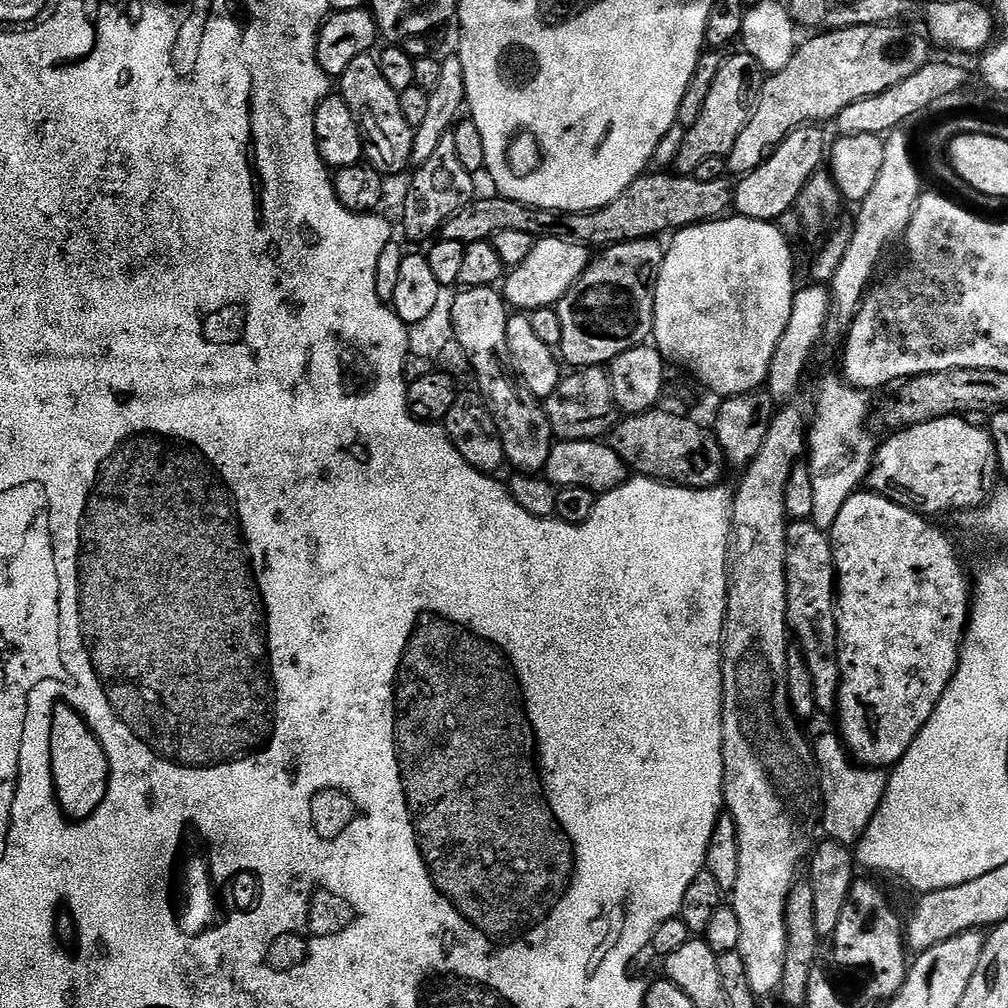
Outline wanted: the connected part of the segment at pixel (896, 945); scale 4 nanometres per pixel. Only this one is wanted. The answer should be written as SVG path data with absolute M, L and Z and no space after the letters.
M853 879L846 906L842 906L842 918L838 918L838 926L830 938L832 956L844 968L861 968L862 971L868 972L868 981L864 984L866 1001L887 1002L895 997L910 967L910 956L906 951L906 932L902 927L902 916L892 909L887 894L874 881L860 879Z

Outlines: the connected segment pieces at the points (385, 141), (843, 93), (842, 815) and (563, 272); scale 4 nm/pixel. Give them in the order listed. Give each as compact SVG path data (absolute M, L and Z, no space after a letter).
M375 55L354 58L354 62L346 66L338 78L338 95L346 102L346 106L350 106L350 114L354 114L358 122L367 163L378 169L385 178L398 175L404 167L412 164L414 130L402 115L400 93L386 83Z
M899 23L871 24L870 26L854 26L853 28L837 28L835 32L821 32L813 35L799 45L790 58L790 66L786 70L771 73L765 79L758 102L752 110L752 117L746 122L742 134L734 142L734 148L726 157L727 171L739 178L750 174L762 162L766 162L772 151L786 139L796 128L816 126L820 120L835 121L836 115L850 102L858 102L862 98L870 98L874 94L882 94L882 90L890 90L890 86L898 86L898 82L906 82L910 74L918 74L924 64L929 63L928 48L930 41L927 35L919 31L911 32L908 28L899 28Z
M835 731L824 732L814 740L816 767L820 773L823 835L838 844L855 845L870 826L886 794L888 776L879 768L866 768L855 763Z
M546 238L533 243L526 262L522 262L505 275L502 281L502 295L516 310L551 308L578 282L578 278L588 269L589 249L574 242L562 242L562 238Z

